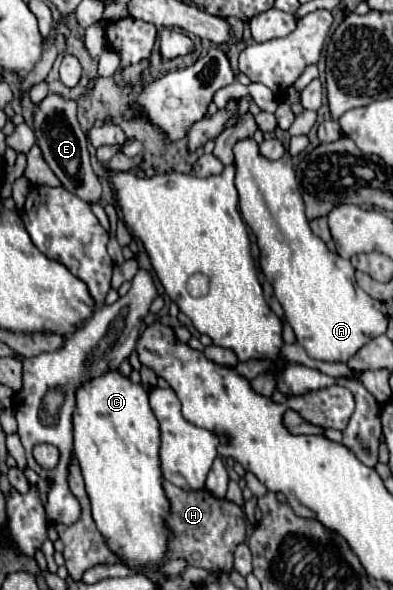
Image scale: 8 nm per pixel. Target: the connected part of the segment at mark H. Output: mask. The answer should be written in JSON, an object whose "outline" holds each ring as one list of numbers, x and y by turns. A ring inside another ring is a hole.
{"outline":[[165,482,165,492,171,502,171,516,167,518,171,532,167,558,185,558,191,566,211,572,231,572,233,552,237,544,245,542,247,538,243,510,225,498,213,496,207,490,183,490,171,482]]}

